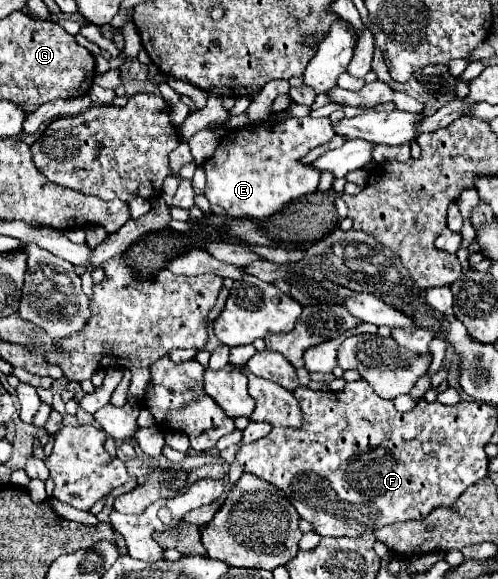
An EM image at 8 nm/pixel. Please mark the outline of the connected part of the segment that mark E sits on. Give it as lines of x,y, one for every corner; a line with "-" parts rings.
313,117
263,121
227,131
219,139
215,153
201,165
207,177
205,197
211,205
225,207
229,217
265,219
277,213
283,205
317,191
321,173
311,165
301,165
299,159
313,147
327,143
333,135
335,133
329,119

